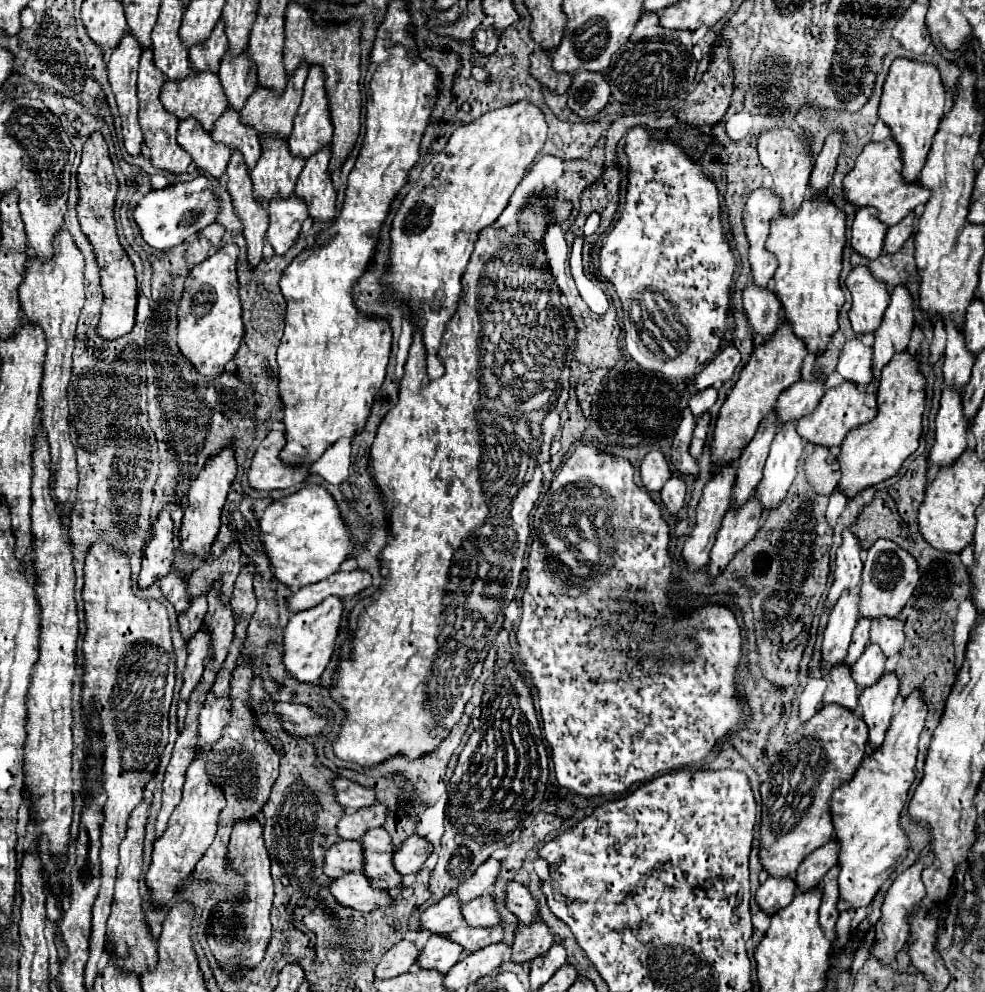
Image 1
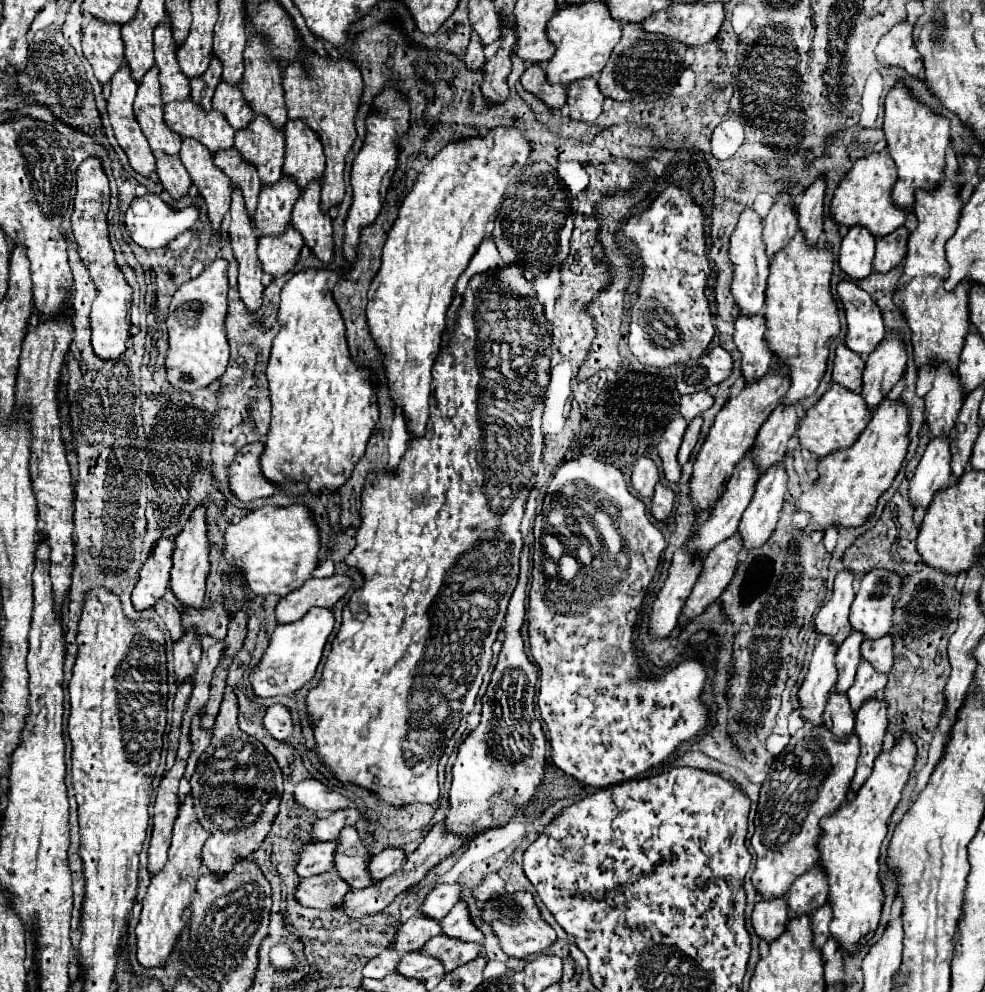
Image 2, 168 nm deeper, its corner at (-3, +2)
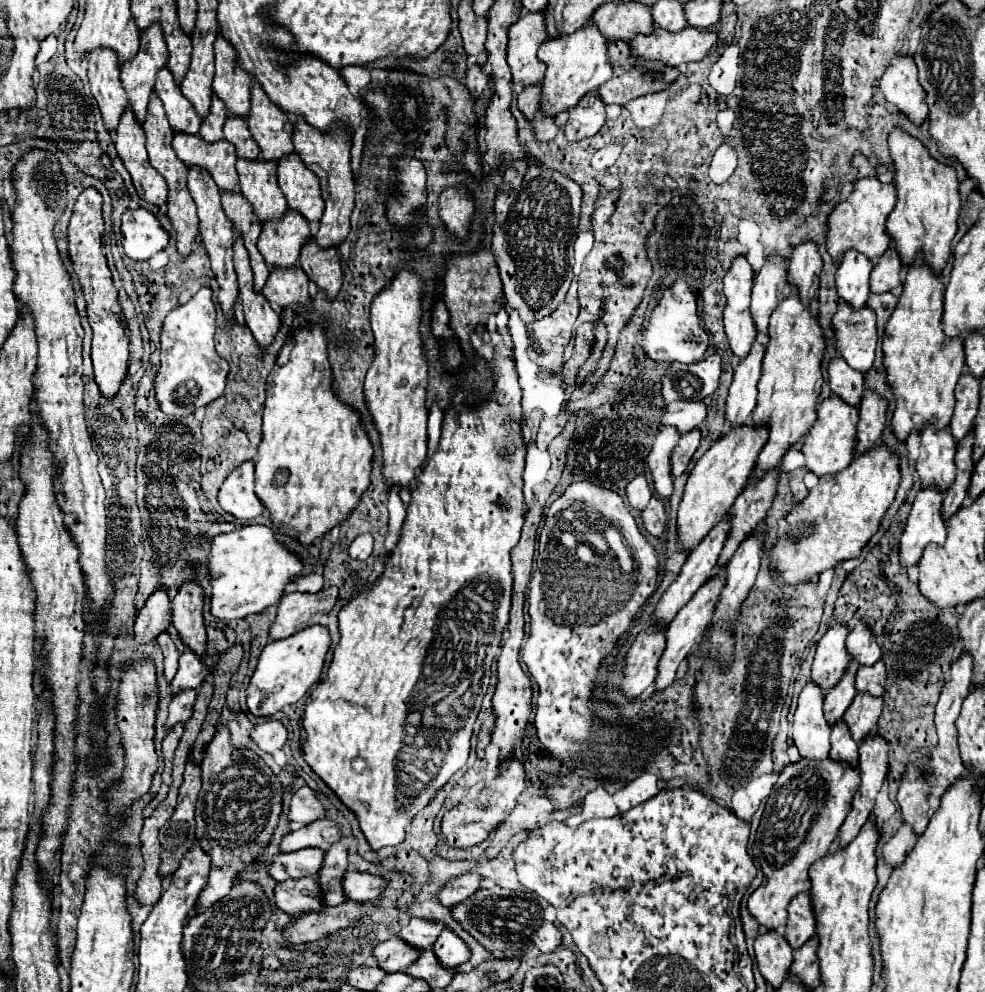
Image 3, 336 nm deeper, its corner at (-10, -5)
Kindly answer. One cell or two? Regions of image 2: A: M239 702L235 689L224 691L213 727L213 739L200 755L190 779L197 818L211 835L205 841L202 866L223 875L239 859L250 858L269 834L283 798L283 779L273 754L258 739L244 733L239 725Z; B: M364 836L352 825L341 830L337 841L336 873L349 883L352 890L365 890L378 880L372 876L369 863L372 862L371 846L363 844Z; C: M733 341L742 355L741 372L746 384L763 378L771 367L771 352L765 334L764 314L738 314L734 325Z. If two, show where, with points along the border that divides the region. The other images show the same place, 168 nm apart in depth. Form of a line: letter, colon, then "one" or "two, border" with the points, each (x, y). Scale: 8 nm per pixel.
A: one
B: one
C: one

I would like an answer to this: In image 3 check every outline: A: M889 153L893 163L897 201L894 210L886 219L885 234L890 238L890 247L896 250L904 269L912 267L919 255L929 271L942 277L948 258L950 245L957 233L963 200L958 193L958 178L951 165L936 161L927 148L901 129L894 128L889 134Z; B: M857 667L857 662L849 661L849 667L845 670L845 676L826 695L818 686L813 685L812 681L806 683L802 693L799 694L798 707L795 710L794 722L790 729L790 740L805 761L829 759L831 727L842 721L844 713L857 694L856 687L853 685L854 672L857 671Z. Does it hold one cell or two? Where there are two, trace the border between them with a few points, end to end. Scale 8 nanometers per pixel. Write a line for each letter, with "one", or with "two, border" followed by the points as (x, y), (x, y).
A: one
B: two, border (825, 695), (822, 704), (823, 717), (831, 726)

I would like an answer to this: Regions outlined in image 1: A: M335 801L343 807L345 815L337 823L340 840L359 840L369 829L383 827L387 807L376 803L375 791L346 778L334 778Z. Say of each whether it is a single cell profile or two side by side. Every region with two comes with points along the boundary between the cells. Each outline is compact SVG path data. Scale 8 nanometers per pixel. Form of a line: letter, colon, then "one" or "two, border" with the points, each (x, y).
A: two, border (376, 803), (360, 807), (345, 812)

